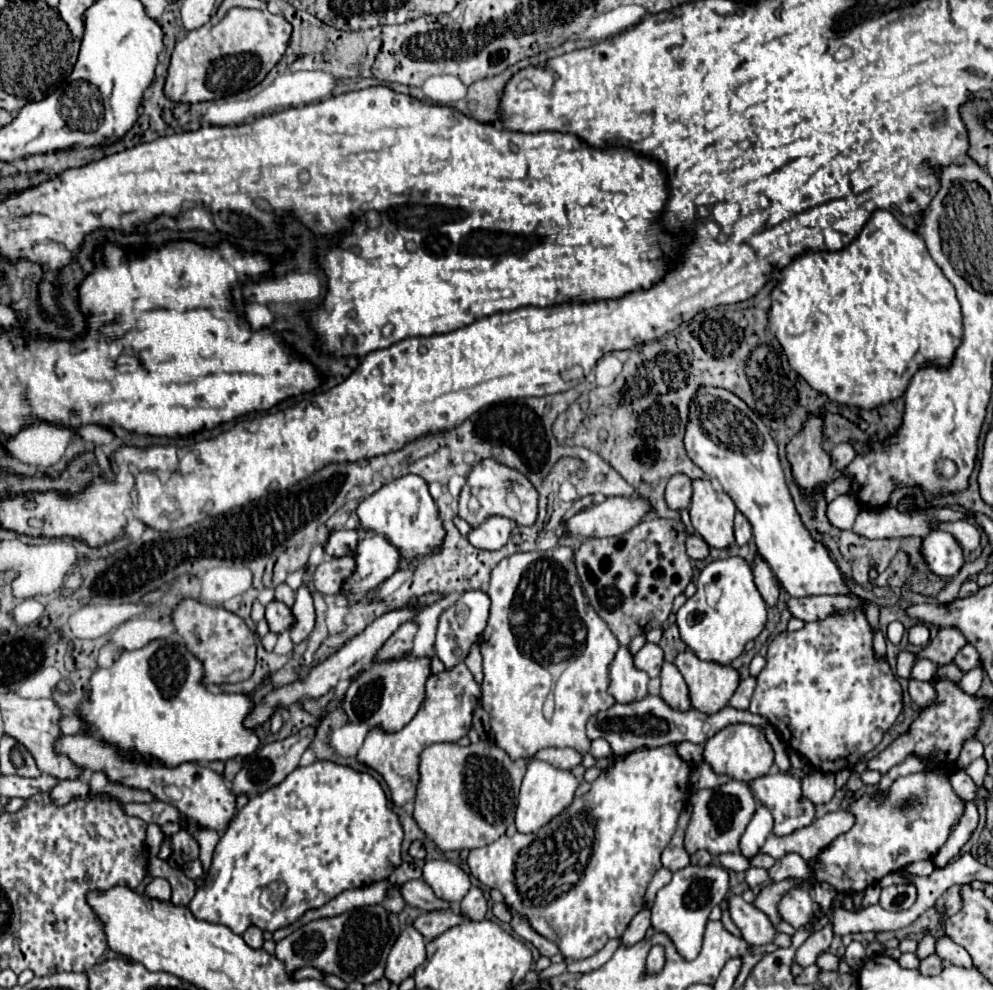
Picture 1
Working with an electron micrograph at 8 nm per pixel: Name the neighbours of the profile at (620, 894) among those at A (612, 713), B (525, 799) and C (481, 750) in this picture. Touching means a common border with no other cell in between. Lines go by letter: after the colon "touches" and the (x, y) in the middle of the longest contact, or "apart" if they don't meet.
A: touches (642, 747)
B: touches (547, 822)
C: touches (488, 843)

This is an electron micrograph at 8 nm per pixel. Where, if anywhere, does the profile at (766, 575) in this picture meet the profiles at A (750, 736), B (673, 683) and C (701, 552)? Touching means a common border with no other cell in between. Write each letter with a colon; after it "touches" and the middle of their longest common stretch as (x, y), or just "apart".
A: apart
B: apart
C: apart

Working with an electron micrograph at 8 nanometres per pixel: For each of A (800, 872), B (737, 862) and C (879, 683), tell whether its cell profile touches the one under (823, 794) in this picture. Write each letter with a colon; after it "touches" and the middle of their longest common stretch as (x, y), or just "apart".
A: apart
B: apart
C: touches (824, 771)

